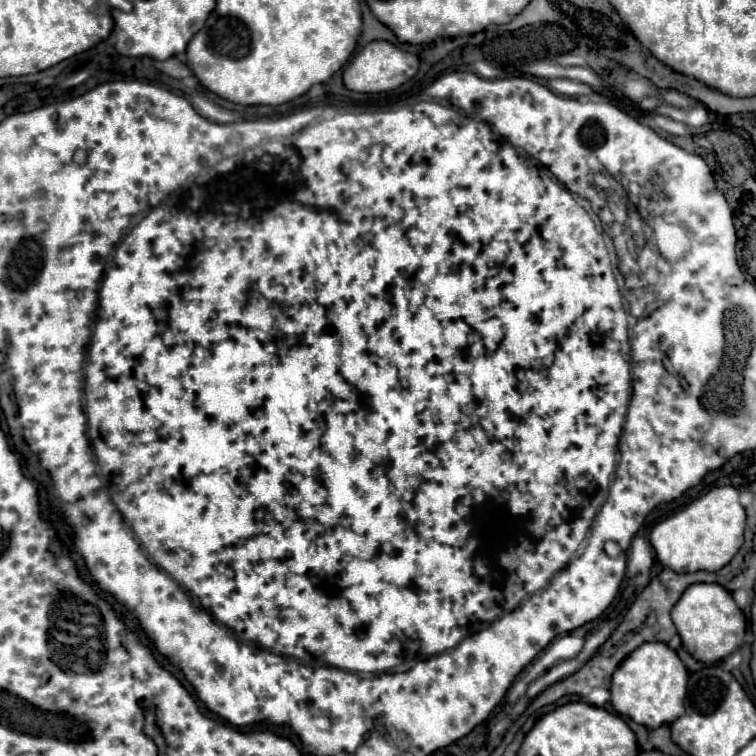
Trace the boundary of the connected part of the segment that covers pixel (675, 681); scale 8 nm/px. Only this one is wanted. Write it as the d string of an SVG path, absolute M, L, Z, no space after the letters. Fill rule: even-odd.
M660 641L642 643L620 663L612 675L612 707L620 715L626 715L648 729L658 729L664 723L670 725L674 719L678 719L678 715L684 713L686 683L688 671L674 649Z

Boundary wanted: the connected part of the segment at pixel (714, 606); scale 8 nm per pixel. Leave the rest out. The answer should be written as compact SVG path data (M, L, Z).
M716 583L690 585L672 609L672 621L682 637L682 645L700 663L718 663L734 653L744 639L746 619L732 595Z

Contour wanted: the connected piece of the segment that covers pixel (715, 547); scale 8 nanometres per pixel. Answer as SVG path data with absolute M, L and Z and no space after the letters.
M716 487L704 497L692 501L676 515L658 523L650 533L658 561L676 573L718 571L730 563L744 541L746 513L740 505L740 493L734 487Z

